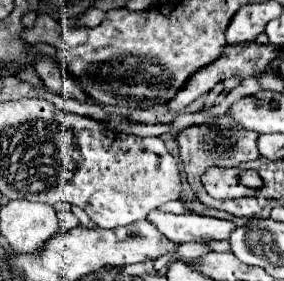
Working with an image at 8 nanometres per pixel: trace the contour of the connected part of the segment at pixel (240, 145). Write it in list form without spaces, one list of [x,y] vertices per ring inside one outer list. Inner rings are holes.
[[[215,122],[215,124],[201,124],[201,126],[191,126],[191,128],[183,130],[177,136],[179,158],[183,160],[183,170],[187,174],[187,180],[191,184],[191,188],[195,190],[197,198],[203,204],[207,204],[211,208],[219,208],[219,210],[223,210],[221,208],[221,202],[225,202],[225,200],[211,198],[205,192],[205,188],[201,184],[201,174],[205,172],[205,168],[209,168],[209,166],[237,166],[241,162],[247,162],[247,160],[253,160],[253,158],[259,156],[259,150],[257,150],[257,144],[255,144],[257,132],[241,130],[237,126],[229,128],[229,126],[233,126],[233,124],[231,122],[223,122],[223,124],[219,124],[219,122]],[[223,126],[227,126],[227,128],[223,128]]]

